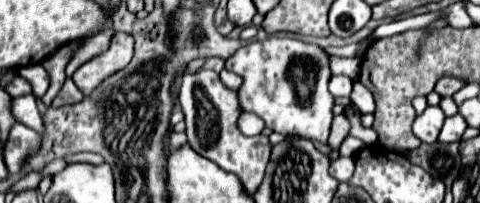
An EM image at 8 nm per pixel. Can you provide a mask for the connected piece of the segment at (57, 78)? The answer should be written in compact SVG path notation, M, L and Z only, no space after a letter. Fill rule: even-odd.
M76 40L76 42L70 42L70 44L66 44L66 48L60 48L60 50L56 50L54 54L50 54L50 58L46 58L44 62L42 62L42 66L46 68L46 72L50 74L50 88L48 88L48 92L42 96L42 100L44 100L44 104L46 106L50 106L50 102L52 102L52 98L58 94L58 90L62 88L62 84L64 84L64 78L66 78L66 74L64 74L64 68L66 68L66 64L68 64L68 58L72 56L72 50L76 48L76 44L78 44L80 40Z

